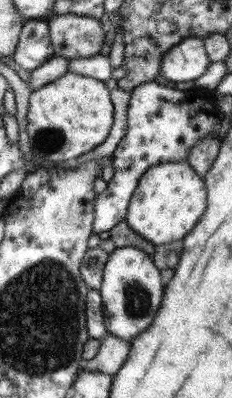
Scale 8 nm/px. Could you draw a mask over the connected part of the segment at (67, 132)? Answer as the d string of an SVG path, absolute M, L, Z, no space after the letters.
M68 72L55 82L35 89L29 97L28 137L34 157L56 163L92 151L106 141L112 129L112 117L110 89L104 82Z

